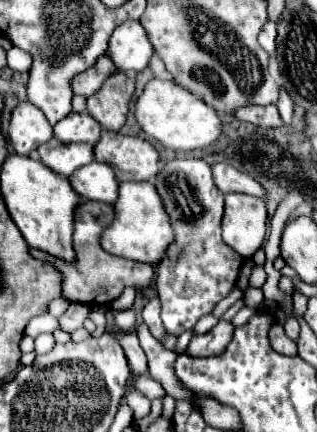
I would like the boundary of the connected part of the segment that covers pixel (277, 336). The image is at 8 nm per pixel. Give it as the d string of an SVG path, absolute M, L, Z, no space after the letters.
M271 328L269 342L271 342L271 348L275 352L287 354L287 356L297 356L297 344L287 338L287 334L285 334L283 328Z

